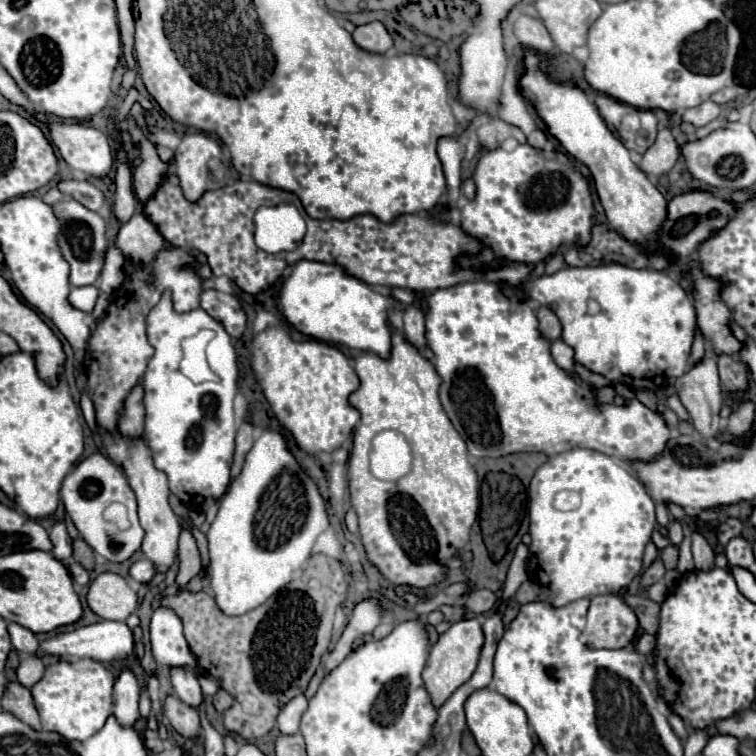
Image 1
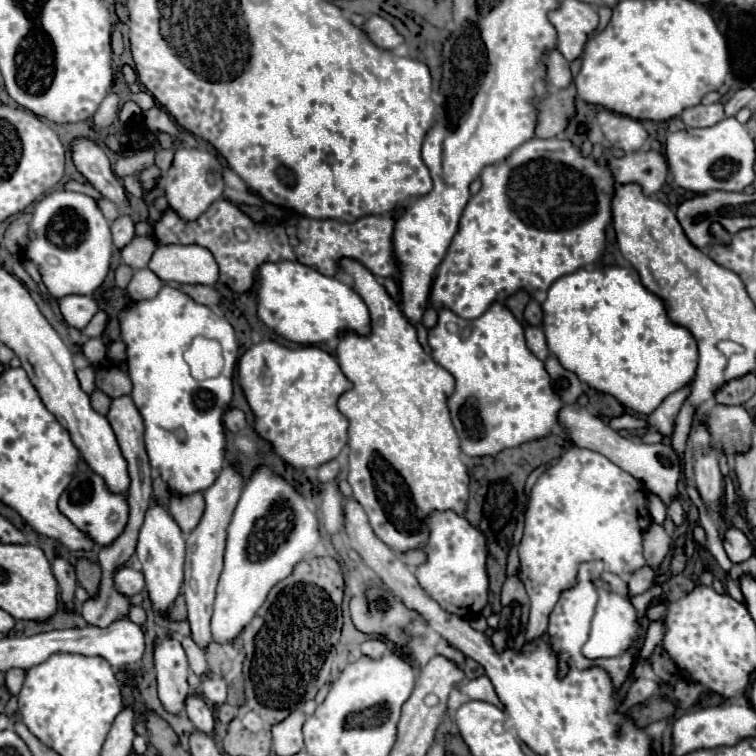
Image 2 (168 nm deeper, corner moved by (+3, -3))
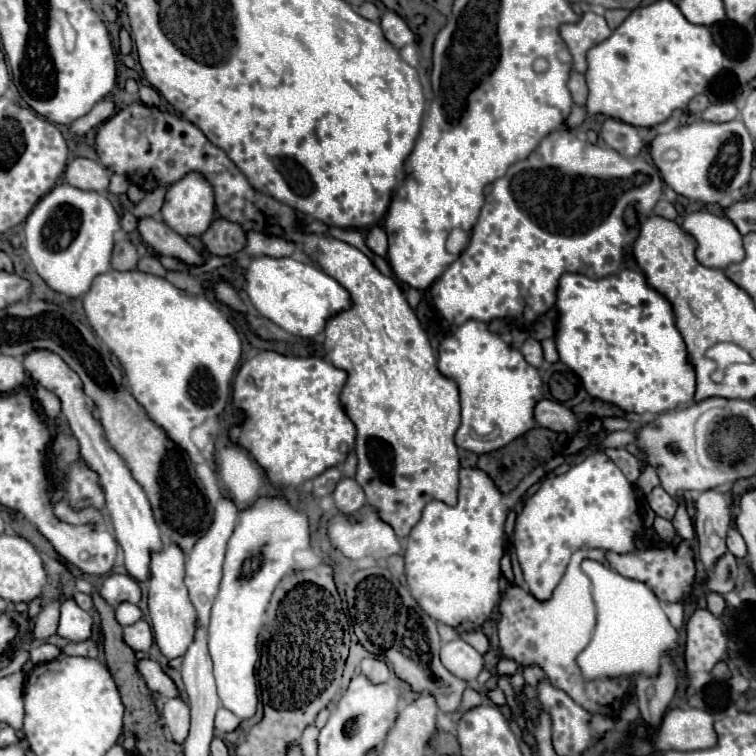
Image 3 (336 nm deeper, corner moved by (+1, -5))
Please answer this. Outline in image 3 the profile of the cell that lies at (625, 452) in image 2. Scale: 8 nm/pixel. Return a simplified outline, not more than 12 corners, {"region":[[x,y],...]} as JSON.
{"region":[[540,400],[534,418],[540,426],[574,436],[578,416],[570,408]]}

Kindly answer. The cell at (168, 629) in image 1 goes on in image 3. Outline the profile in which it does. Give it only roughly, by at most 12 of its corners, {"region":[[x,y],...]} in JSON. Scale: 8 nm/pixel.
{"region":[[170,698],[162,718],[172,738],[188,736],[190,708],[184,698]]}

